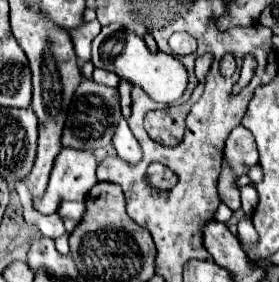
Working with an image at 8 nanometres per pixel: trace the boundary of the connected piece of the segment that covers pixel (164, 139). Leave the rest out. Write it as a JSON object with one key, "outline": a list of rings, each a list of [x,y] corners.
{"outline":[[[199,83],[194,89],[190,99],[182,105],[170,105],[164,109],[150,111],[144,119],[144,127],[152,139],[162,145],[178,145],[184,135],[184,119],[192,107],[202,96],[204,85]]]}

